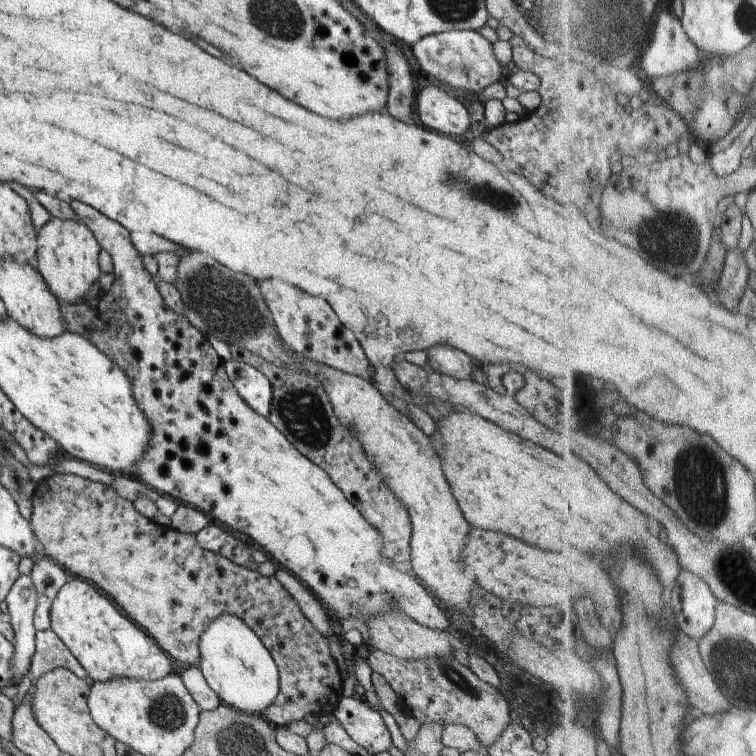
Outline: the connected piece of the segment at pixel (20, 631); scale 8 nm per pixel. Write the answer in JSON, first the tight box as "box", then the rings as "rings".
{"box":[5,575,37,684],"rings":[[[21,575],[5,597],[8,615],[15,633],[14,655],[11,659],[13,678],[19,684],[31,671],[36,653],[36,628],[33,622],[37,595],[30,576]]]}

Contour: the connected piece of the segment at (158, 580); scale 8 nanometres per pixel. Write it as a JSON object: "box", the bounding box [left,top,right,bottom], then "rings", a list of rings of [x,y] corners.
{"box":[29,474,342,727],"rings":[[[56,474],[48,476],[45,479],[38,482],[35,492],[31,495],[33,512],[29,520],[41,554],[49,557],[52,561],[56,562],[62,569],[70,570],[72,574],[81,576],[82,579],[92,580],[94,586],[104,590],[106,594],[110,594],[110,598],[118,604],[118,608],[122,612],[126,612],[130,620],[134,620],[137,626],[144,628],[151,638],[156,642],[156,645],[169,657],[174,658],[179,665],[188,664],[190,667],[197,666],[200,661],[200,648],[199,641],[202,634],[208,628],[209,623],[214,621],[218,616],[228,614],[240,618],[259,638],[264,647],[270,652],[272,659],[275,661],[279,671],[279,686],[281,687],[277,700],[265,711],[262,716],[267,718],[272,724],[276,724],[276,727],[284,727],[289,723],[300,721],[306,714],[312,714],[314,716],[321,716],[336,709],[338,702],[342,698],[341,692],[341,675],[339,674],[337,665],[334,663],[332,656],[330,655],[330,644],[328,639],[324,638],[322,634],[313,628],[310,622],[304,617],[299,605],[293,601],[291,595],[285,591],[280,585],[280,582],[272,576],[270,578],[262,576],[256,570],[250,570],[248,567],[242,567],[234,565],[230,560],[220,557],[210,551],[204,551],[198,544],[197,539],[192,534],[185,534],[171,527],[160,525],[156,521],[142,516],[138,510],[134,507],[132,501],[128,501],[123,497],[120,497],[115,492],[112,486],[107,486],[98,482],[91,482],[84,478],[79,478],[74,474]]]}

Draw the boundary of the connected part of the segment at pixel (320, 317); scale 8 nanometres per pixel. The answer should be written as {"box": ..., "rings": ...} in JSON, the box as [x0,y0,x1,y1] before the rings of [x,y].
{"box":[259,280,372,380],"rings":[[[264,280],[260,282],[259,290],[275,330],[287,347],[310,361],[371,380],[372,370],[369,369],[370,364],[362,346],[354,332],[340,323],[326,300],[307,294],[294,285],[288,286],[280,280]]]}

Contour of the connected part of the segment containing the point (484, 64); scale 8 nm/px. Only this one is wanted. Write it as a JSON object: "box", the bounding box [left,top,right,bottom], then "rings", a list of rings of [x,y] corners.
{"box":[412,30,502,92],"rings":[[[474,30],[445,31],[422,38],[412,46],[422,70],[454,88],[465,92],[483,92],[489,85],[502,81],[502,65],[493,52],[493,44]]]}

